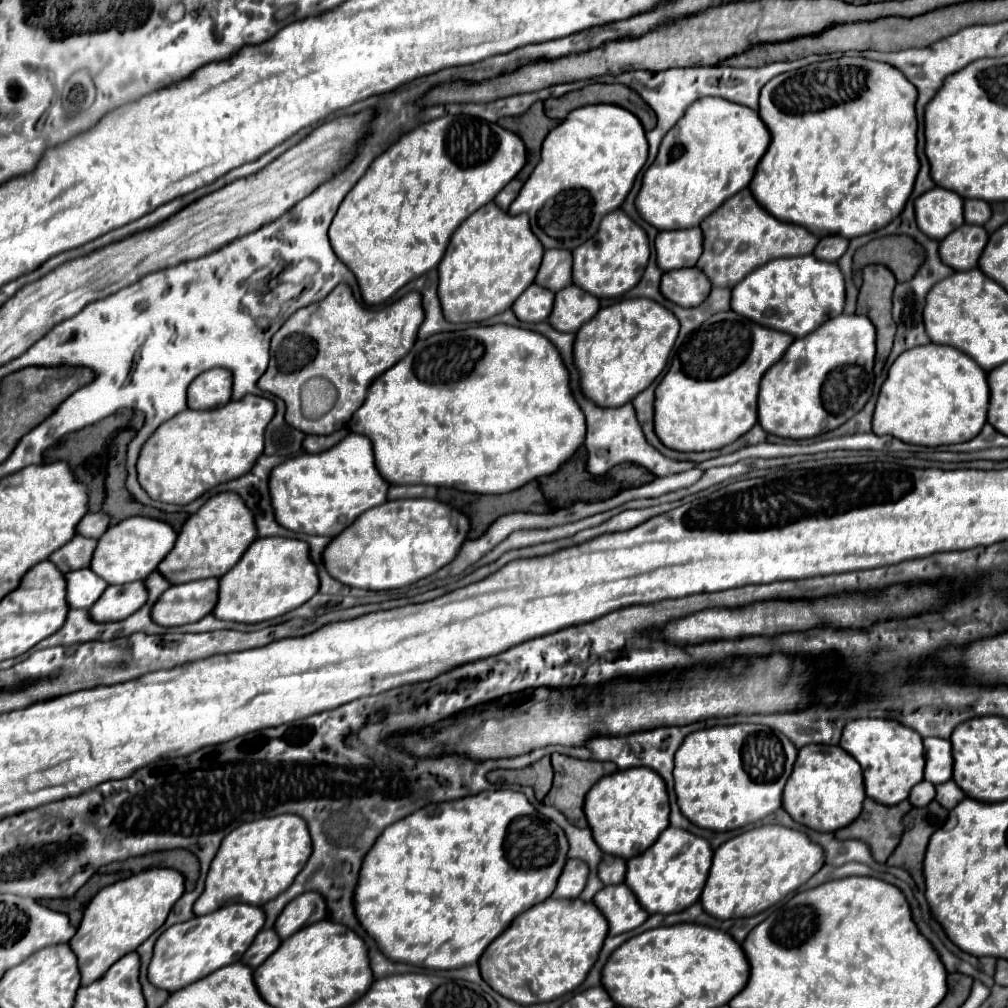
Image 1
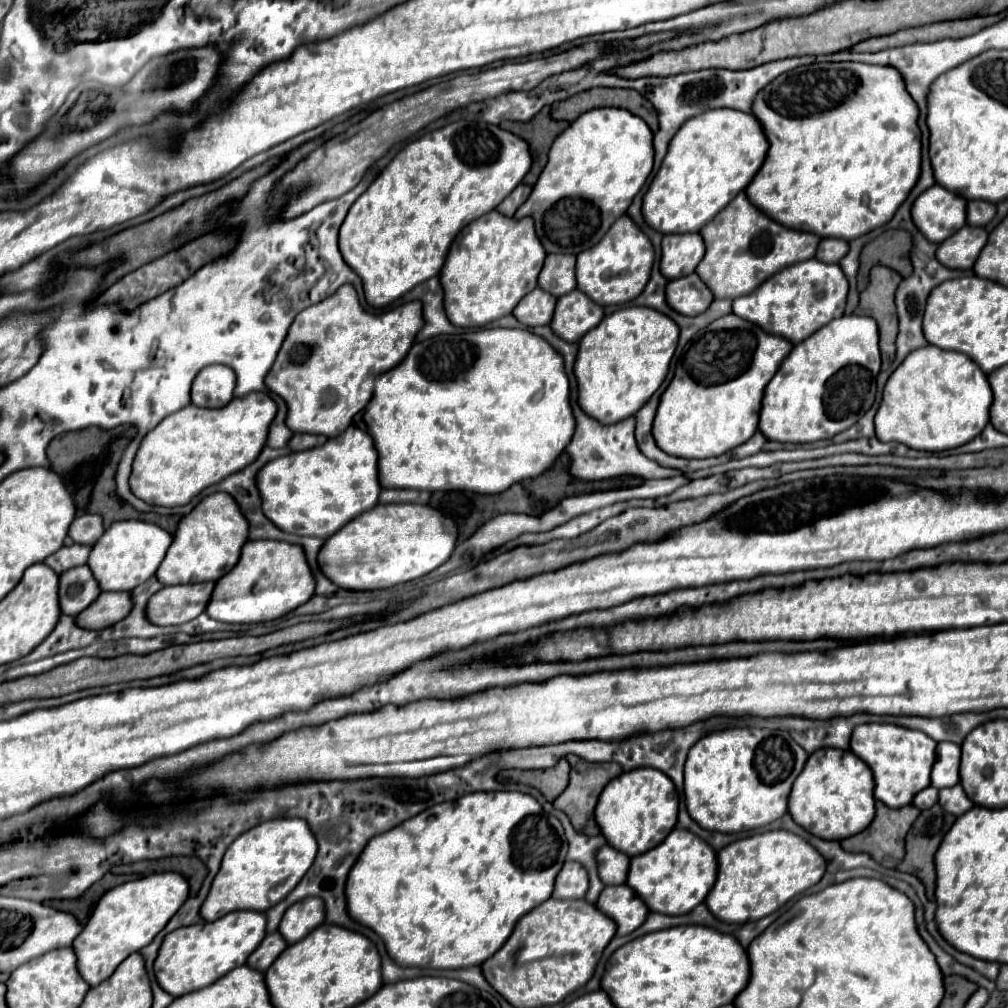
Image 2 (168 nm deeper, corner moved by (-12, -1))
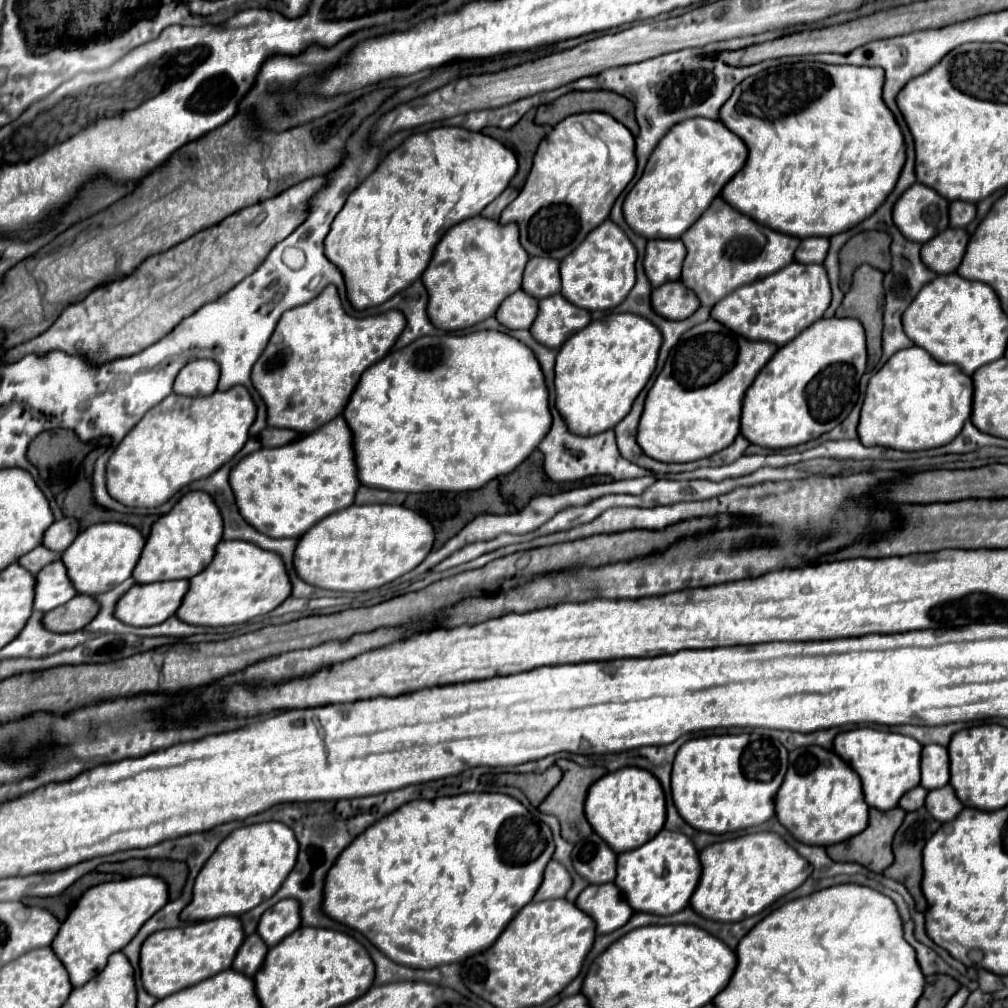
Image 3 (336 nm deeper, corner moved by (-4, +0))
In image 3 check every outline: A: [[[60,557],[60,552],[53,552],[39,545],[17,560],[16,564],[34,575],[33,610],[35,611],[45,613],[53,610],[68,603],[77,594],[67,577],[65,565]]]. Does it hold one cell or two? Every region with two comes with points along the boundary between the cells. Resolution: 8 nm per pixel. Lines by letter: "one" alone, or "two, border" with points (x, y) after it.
A: two, border (60, 559), (54, 559), (33, 574)

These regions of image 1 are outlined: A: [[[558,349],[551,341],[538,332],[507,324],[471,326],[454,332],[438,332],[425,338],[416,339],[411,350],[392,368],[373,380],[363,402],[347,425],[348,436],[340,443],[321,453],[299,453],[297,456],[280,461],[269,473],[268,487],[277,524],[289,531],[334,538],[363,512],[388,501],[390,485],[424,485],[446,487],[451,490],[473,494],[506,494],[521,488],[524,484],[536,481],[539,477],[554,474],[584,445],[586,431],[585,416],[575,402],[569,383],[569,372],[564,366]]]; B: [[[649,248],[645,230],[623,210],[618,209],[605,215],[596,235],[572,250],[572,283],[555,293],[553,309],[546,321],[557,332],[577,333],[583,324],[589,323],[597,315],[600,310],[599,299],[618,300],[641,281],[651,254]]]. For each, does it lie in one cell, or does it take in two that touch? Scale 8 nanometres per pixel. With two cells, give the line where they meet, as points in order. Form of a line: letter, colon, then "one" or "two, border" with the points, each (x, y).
A: two, border (349, 430), (363, 434), (370, 441), (376, 470), (390, 484)
B: two, border (572, 283), (575, 283), (598, 299)

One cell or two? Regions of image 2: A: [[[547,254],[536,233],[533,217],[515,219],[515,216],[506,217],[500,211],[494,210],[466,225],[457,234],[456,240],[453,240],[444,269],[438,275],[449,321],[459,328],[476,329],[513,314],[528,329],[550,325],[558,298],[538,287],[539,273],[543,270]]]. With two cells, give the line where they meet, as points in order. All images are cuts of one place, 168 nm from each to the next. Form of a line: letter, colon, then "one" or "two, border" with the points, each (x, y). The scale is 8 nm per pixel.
A: two, border (537, 287), (533, 288), (516, 305), (512, 313)

